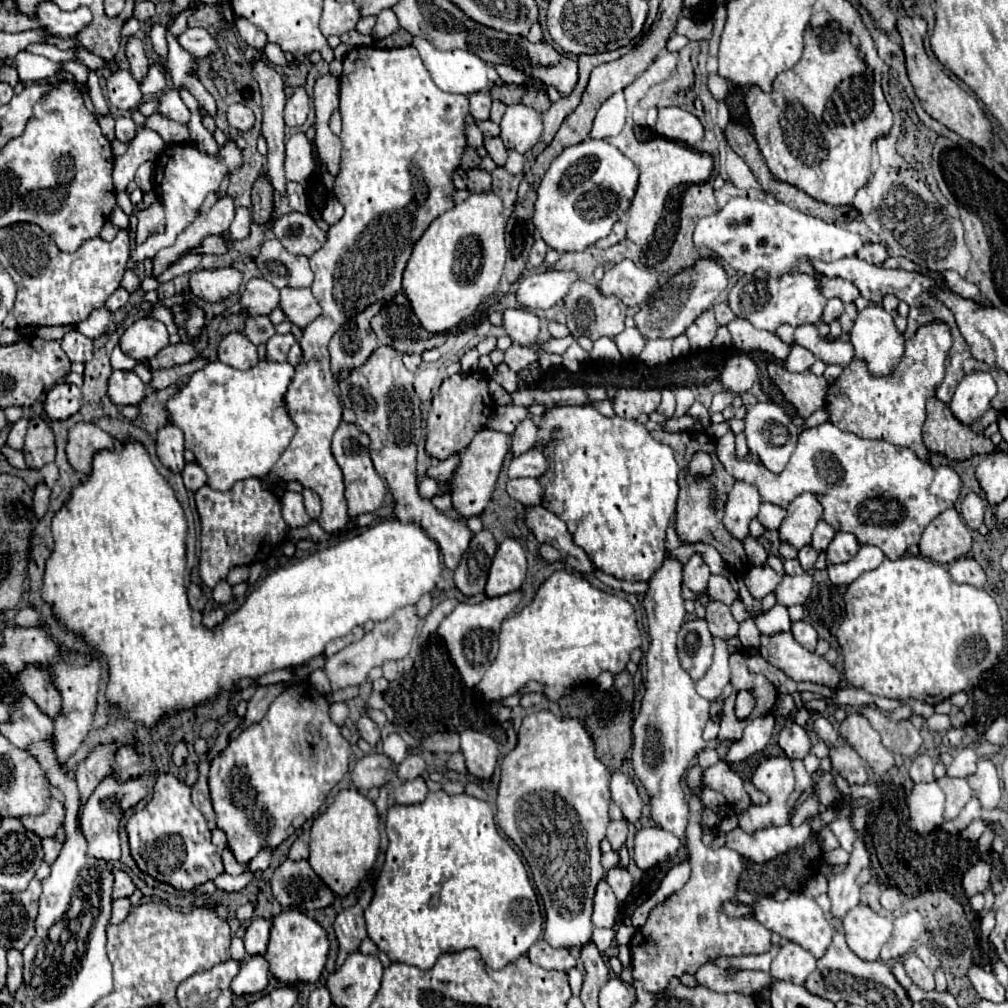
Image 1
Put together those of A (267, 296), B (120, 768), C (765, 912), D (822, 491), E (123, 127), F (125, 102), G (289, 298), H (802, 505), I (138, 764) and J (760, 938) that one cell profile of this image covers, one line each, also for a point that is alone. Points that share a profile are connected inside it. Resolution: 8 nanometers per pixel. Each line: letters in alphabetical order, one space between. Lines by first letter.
A
B I
C
D
E
F
G
H
J

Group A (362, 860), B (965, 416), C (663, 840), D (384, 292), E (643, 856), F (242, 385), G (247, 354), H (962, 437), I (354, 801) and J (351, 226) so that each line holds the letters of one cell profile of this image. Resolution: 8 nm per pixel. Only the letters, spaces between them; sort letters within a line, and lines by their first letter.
A I
B
C E
D J
F
G
H

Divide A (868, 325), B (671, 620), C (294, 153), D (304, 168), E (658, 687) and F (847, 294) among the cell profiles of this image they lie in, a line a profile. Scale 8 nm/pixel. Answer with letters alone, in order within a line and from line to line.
A
B E
C D
F

